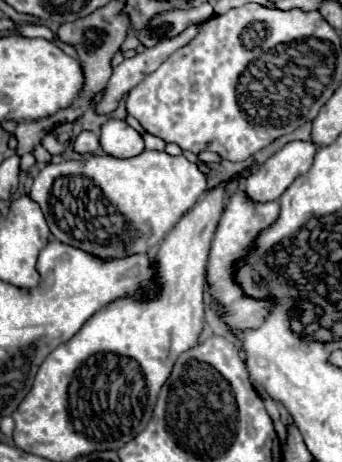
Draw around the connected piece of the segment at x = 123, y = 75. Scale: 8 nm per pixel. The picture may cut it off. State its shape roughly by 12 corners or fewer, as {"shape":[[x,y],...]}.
{"shape":[[202,24],[188,26],[176,38],[144,48],[114,68],[96,106],[108,114],[144,76],[172,52],[196,38]]}

